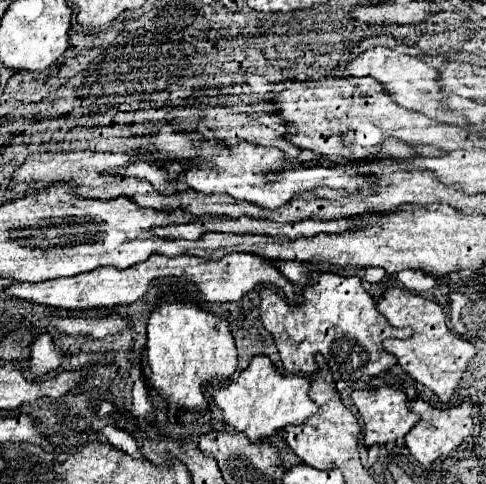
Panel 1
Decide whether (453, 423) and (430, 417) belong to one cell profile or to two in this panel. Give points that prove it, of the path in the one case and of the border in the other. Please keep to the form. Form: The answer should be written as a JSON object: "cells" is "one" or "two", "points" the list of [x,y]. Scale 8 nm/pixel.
{"cells":"one","points":[[441,423]]}

